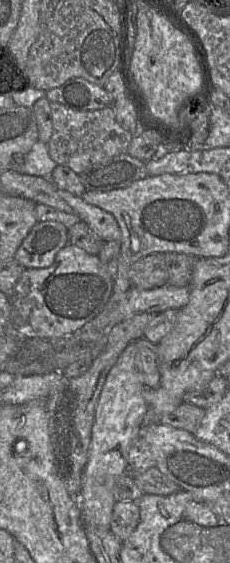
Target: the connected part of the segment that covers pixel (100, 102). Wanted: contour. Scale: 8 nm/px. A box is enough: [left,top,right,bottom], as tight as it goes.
[46,77,114,111]

